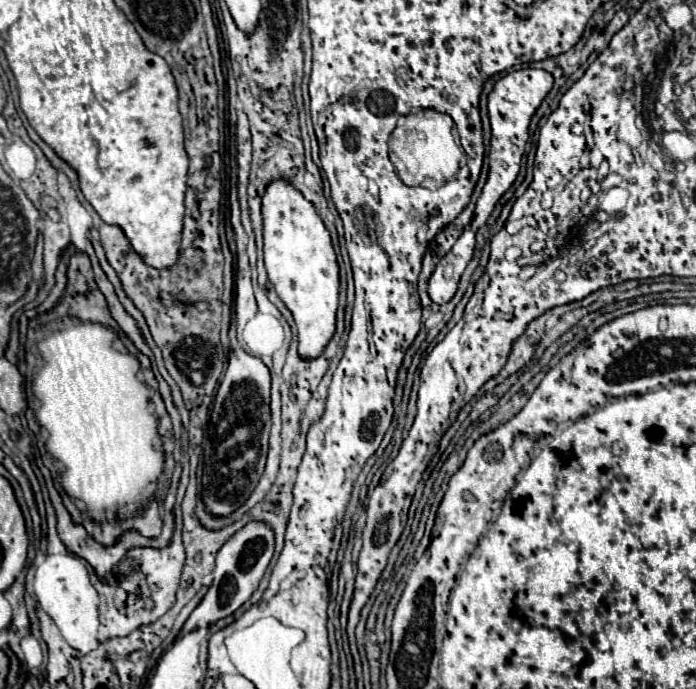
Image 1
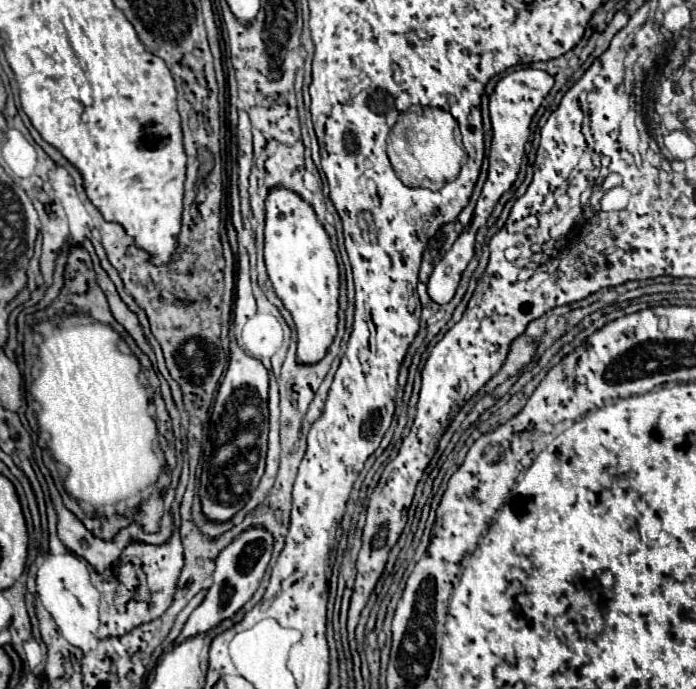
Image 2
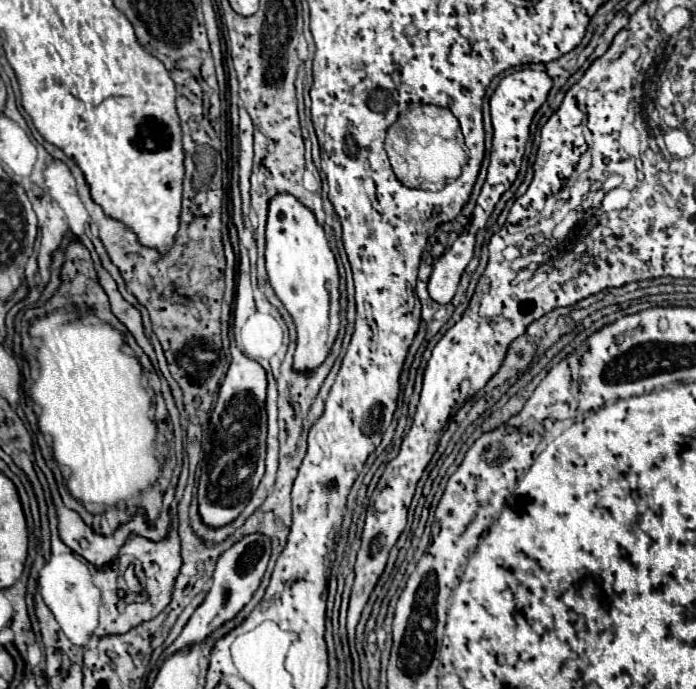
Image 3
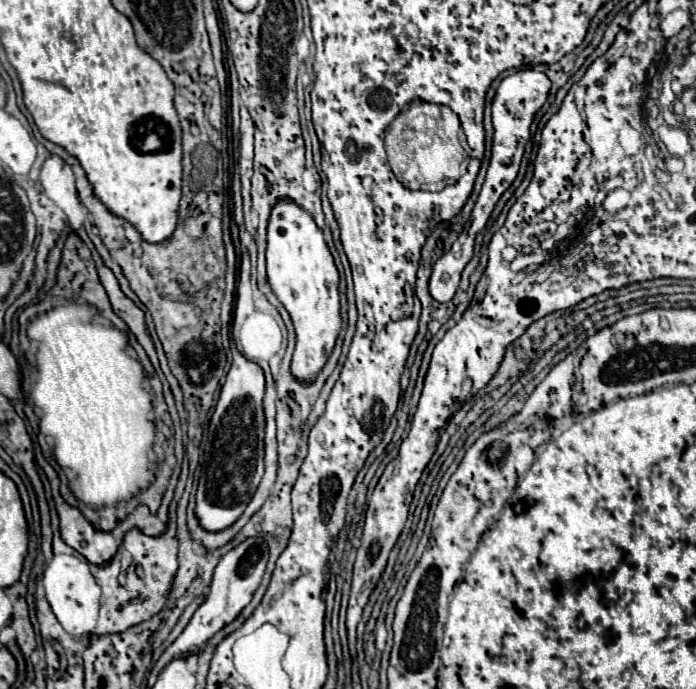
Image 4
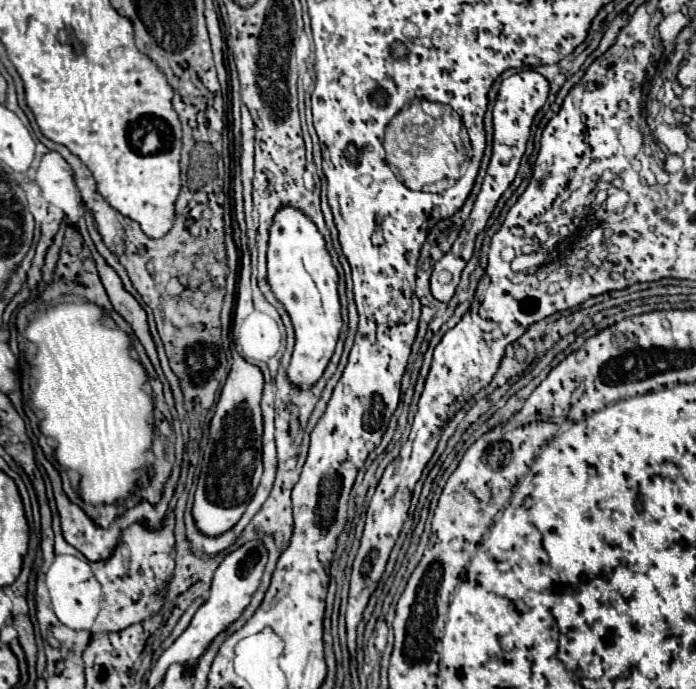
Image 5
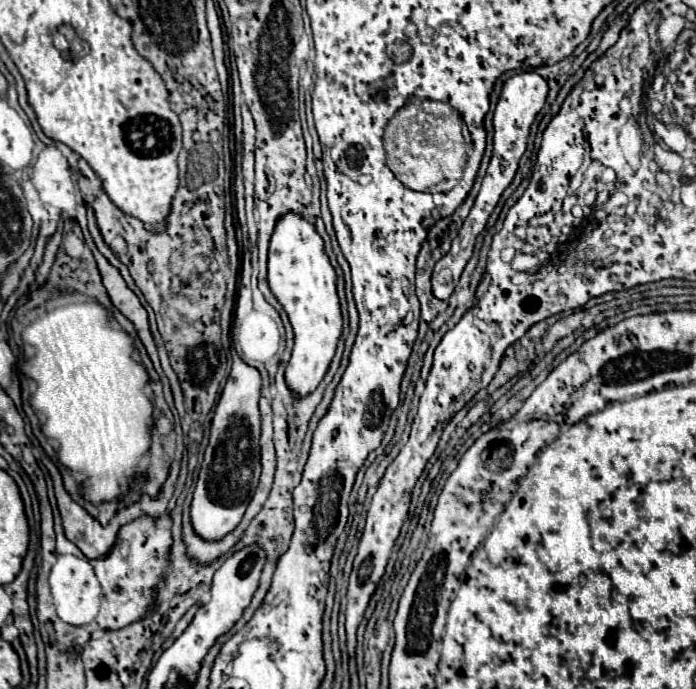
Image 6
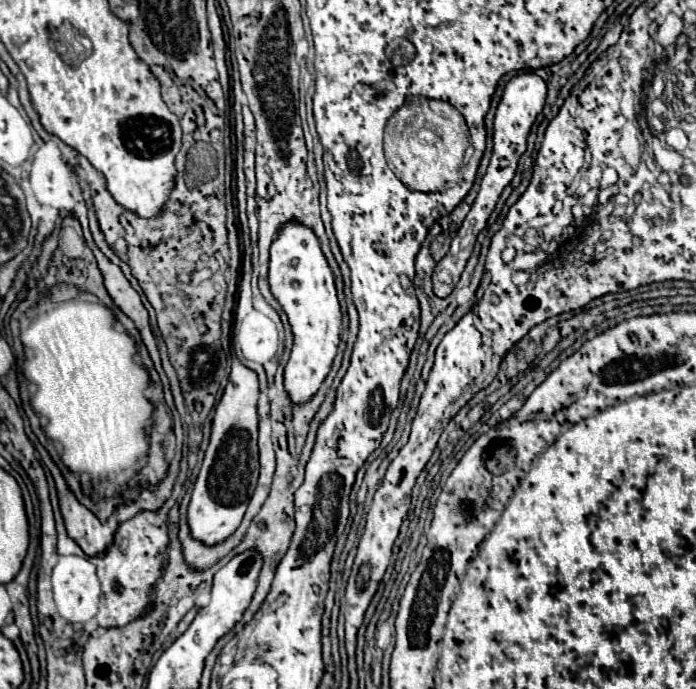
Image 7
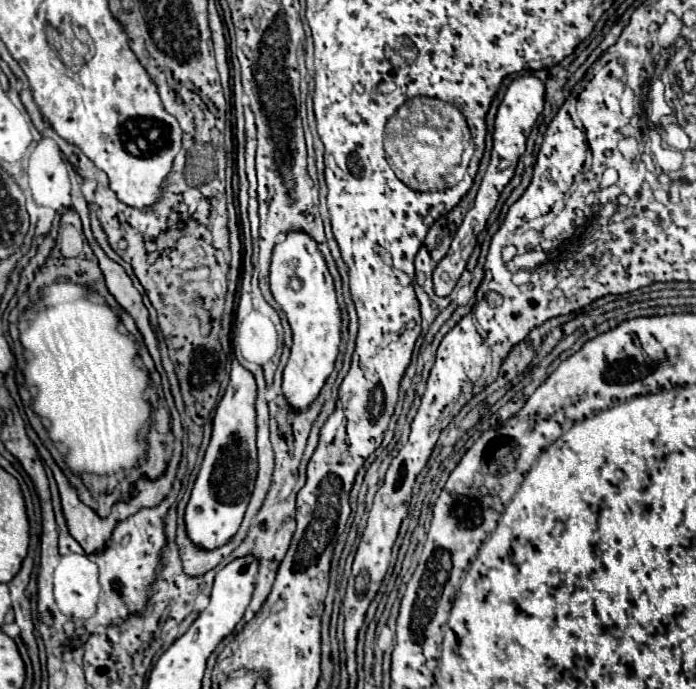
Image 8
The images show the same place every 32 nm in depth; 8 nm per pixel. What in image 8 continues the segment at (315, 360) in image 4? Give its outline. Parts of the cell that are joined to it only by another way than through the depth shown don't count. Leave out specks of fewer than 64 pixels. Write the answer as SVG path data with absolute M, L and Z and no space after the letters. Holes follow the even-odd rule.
M288 232L286 240L274 246L270 288L274 300L284 310L294 336L290 358L282 374L282 392L290 408L302 412L318 398L326 378L334 370L340 346L340 310L336 304L332 276L316 248L316 242L308 234Z

